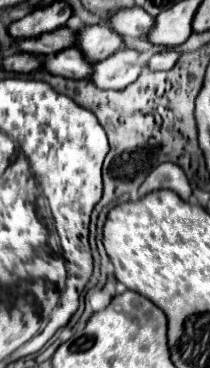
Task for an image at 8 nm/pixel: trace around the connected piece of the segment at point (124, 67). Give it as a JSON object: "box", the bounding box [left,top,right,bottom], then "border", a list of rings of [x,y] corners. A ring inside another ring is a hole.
{"box":[90,50,148,90],"border":[[[122,50],[108,60],[96,62],[94,74],[90,80],[100,88],[122,90],[128,84],[132,84],[146,68],[148,68],[148,62],[140,56],[138,50]]]}

